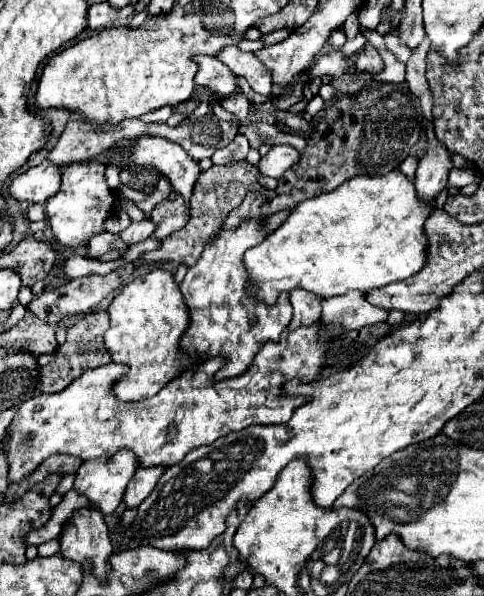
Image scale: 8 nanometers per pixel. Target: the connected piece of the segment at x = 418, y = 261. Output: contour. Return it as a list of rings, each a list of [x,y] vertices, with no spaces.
[[[400,169],[372,177],[356,175],[356,179],[348,179],[344,187],[336,187],[330,193],[296,205],[290,217],[276,231],[272,231],[260,245],[246,251],[244,263],[250,275],[248,281],[252,281],[248,285],[254,285],[256,297],[272,305],[282,291],[290,293],[292,287],[300,287],[322,297],[334,297],[352,289],[370,291],[394,281],[404,281],[424,267],[424,247],[428,247],[424,223],[434,207],[436,203],[420,203],[414,181]]]

